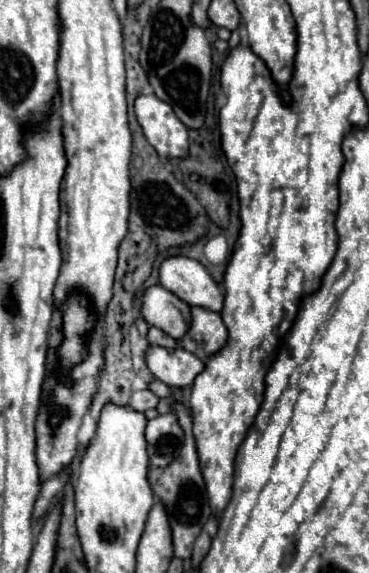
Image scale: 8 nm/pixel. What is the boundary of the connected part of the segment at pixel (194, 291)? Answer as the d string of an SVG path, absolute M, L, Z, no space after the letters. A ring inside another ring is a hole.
M183 255L163 259L159 265L159 283L189 305L205 307L217 313L223 309L223 293L207 269L195 259Z

